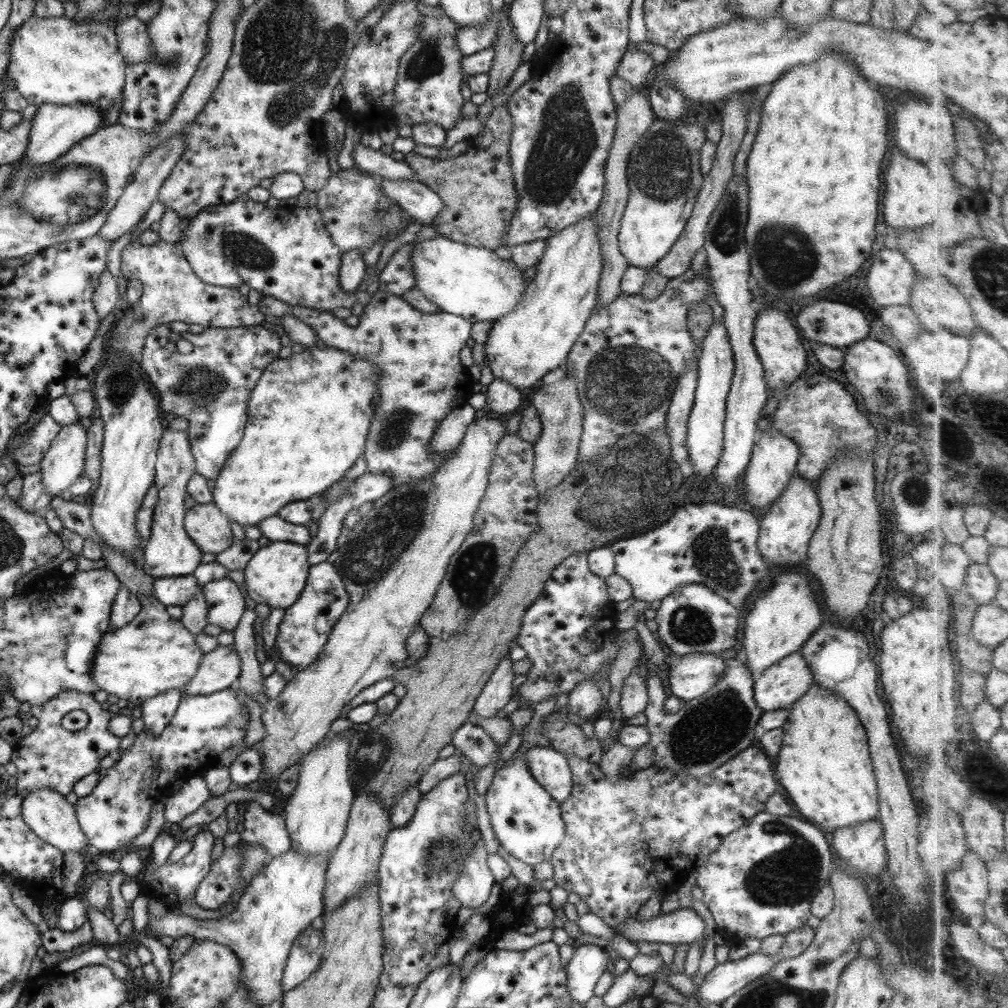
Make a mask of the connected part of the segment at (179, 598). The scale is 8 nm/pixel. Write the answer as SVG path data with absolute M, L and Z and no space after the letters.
M192 575L182 577L152 578L152 596L162 606L182 608L193 597L195 588L200 586Z

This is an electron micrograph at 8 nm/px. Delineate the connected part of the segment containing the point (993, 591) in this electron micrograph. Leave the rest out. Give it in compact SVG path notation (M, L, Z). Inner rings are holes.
M972 563L966 578L967 591L980 604L995 603L1000 580L989 569L988 564Z

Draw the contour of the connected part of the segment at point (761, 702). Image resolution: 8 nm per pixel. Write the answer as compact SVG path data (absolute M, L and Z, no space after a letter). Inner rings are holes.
M798 653L763 669L753 685L753 700L761 712L788 709L814 684L807 662Z

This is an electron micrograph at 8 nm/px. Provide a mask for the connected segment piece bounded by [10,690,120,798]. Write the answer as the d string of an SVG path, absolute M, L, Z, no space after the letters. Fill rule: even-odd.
M75 690L59 691L55 697L41 705L30 705L28 715L37 719L37 725L12 747L10 756L10 761L16 767L15 790L21 798L39 787L53 789L65 796L72 791L73 785L80 778L98 770L99 761L105 755L118 750L120 739L107 730L107 721L113 714L99 705L92 695ZM73 709L82 709L88 716L88 723L77 731L65 730L59 725L61 718Z

